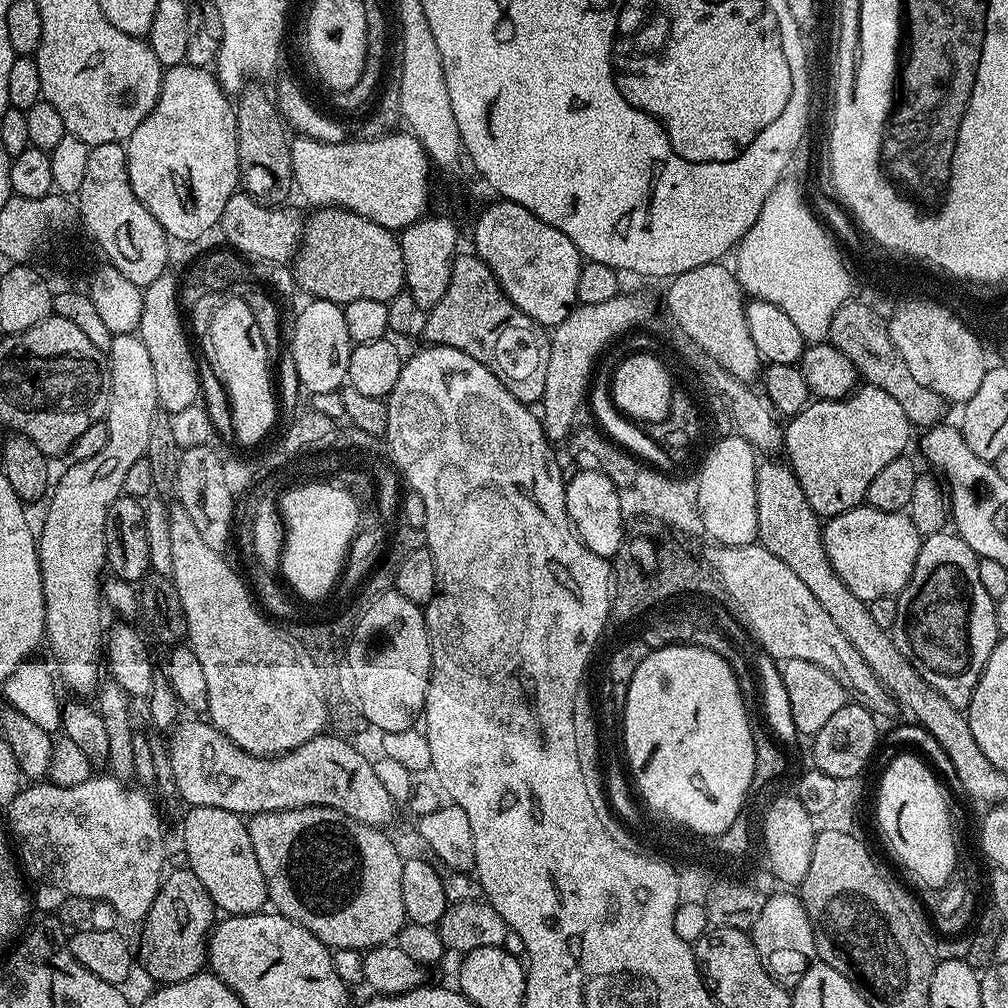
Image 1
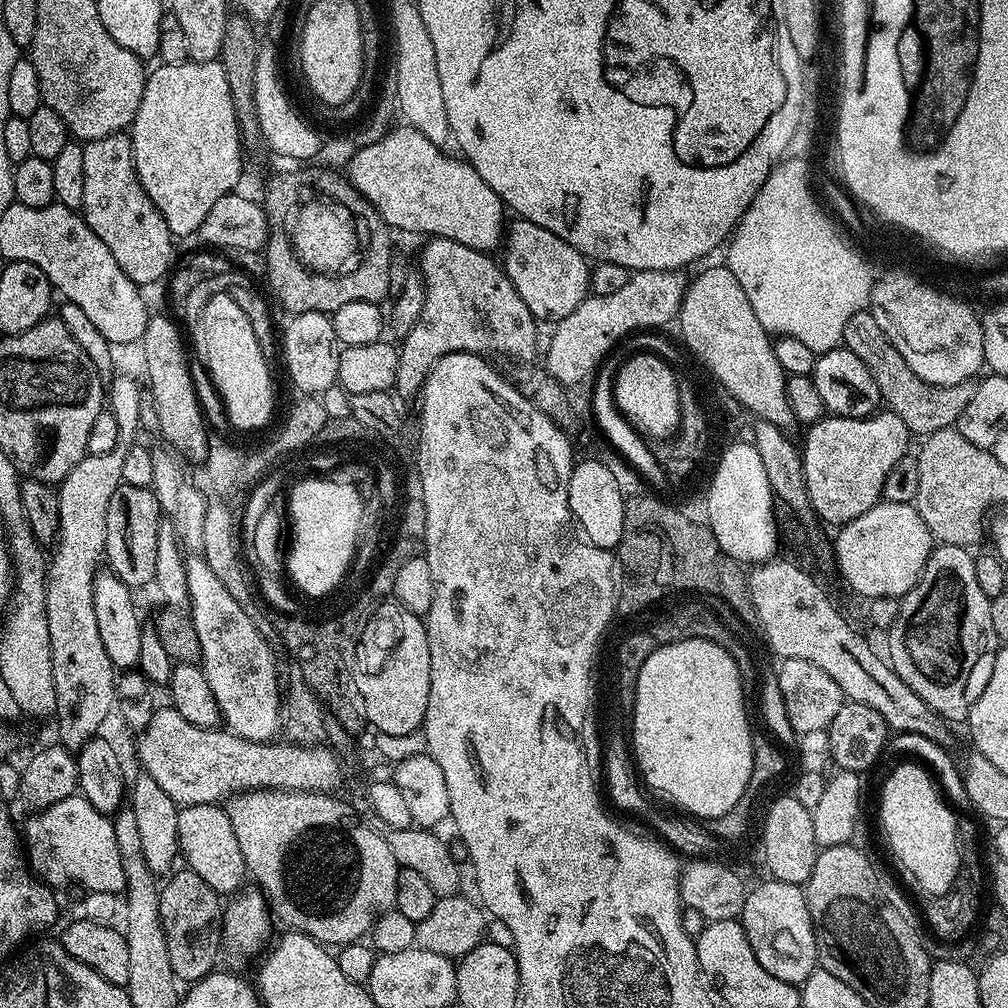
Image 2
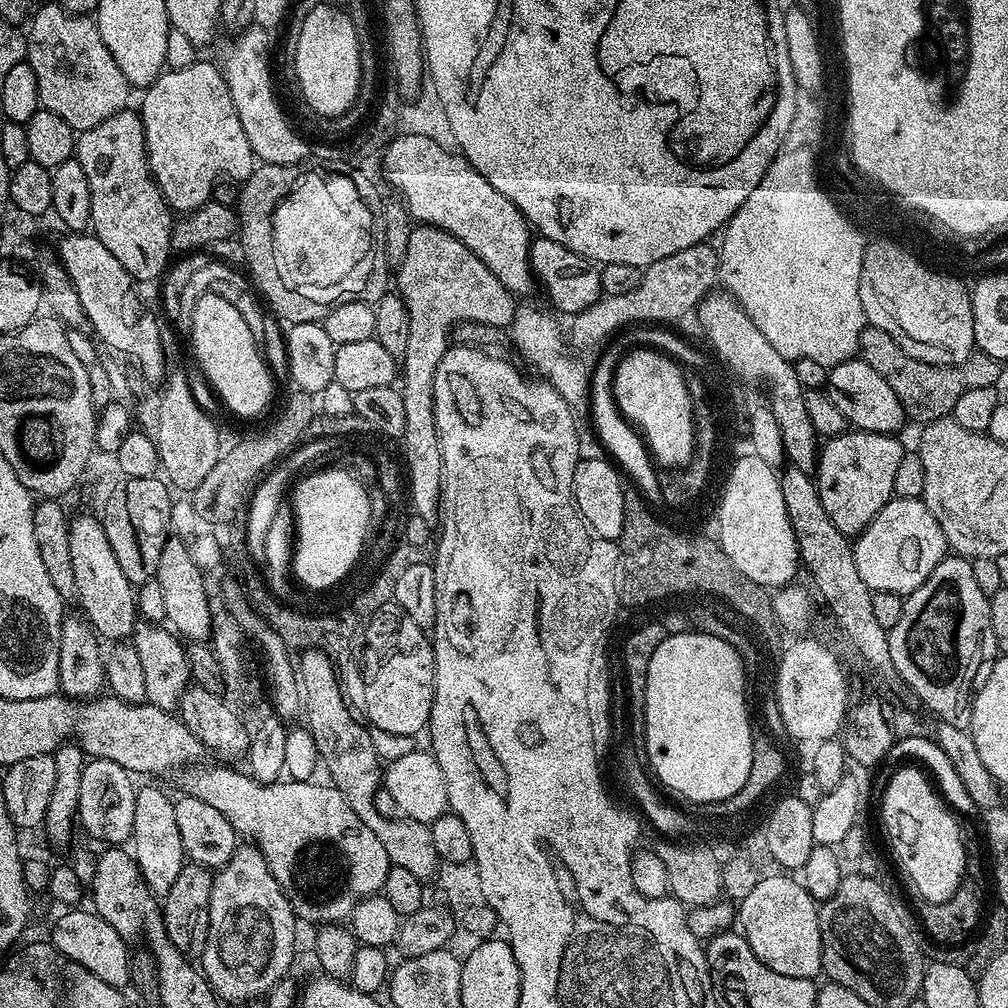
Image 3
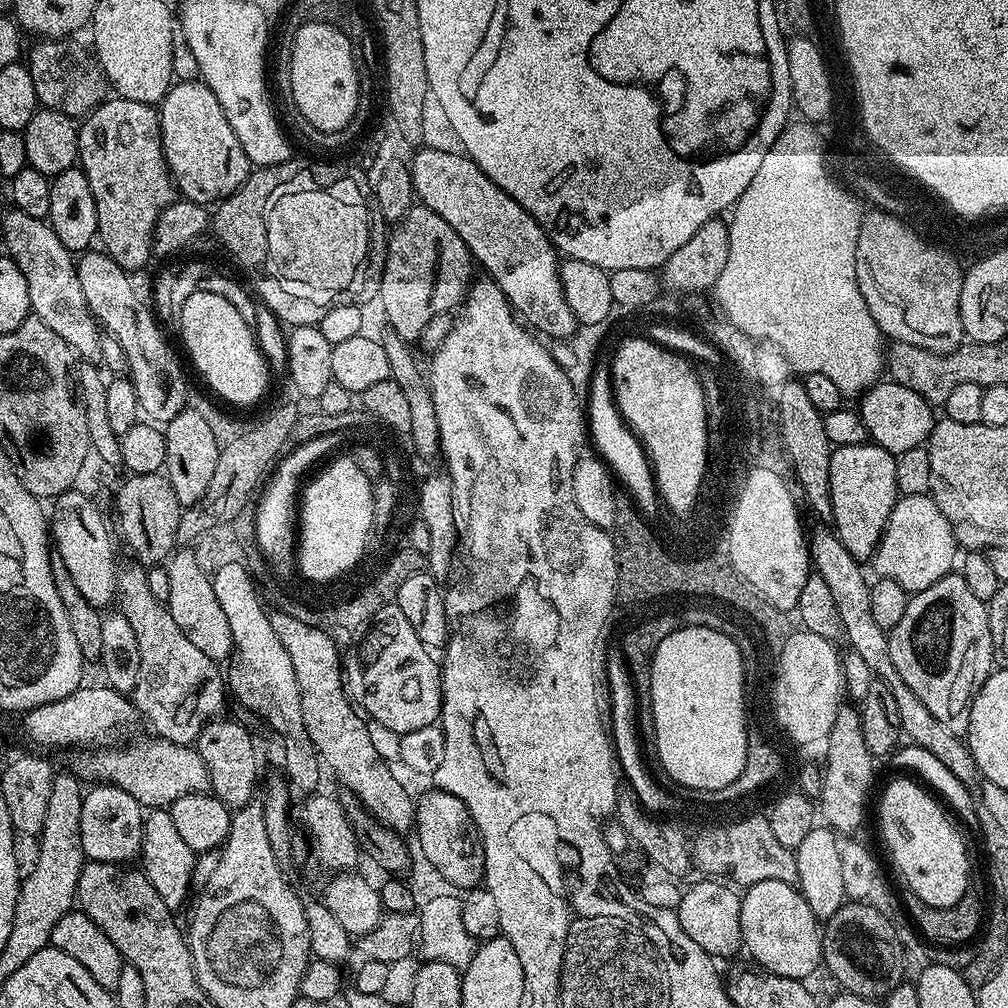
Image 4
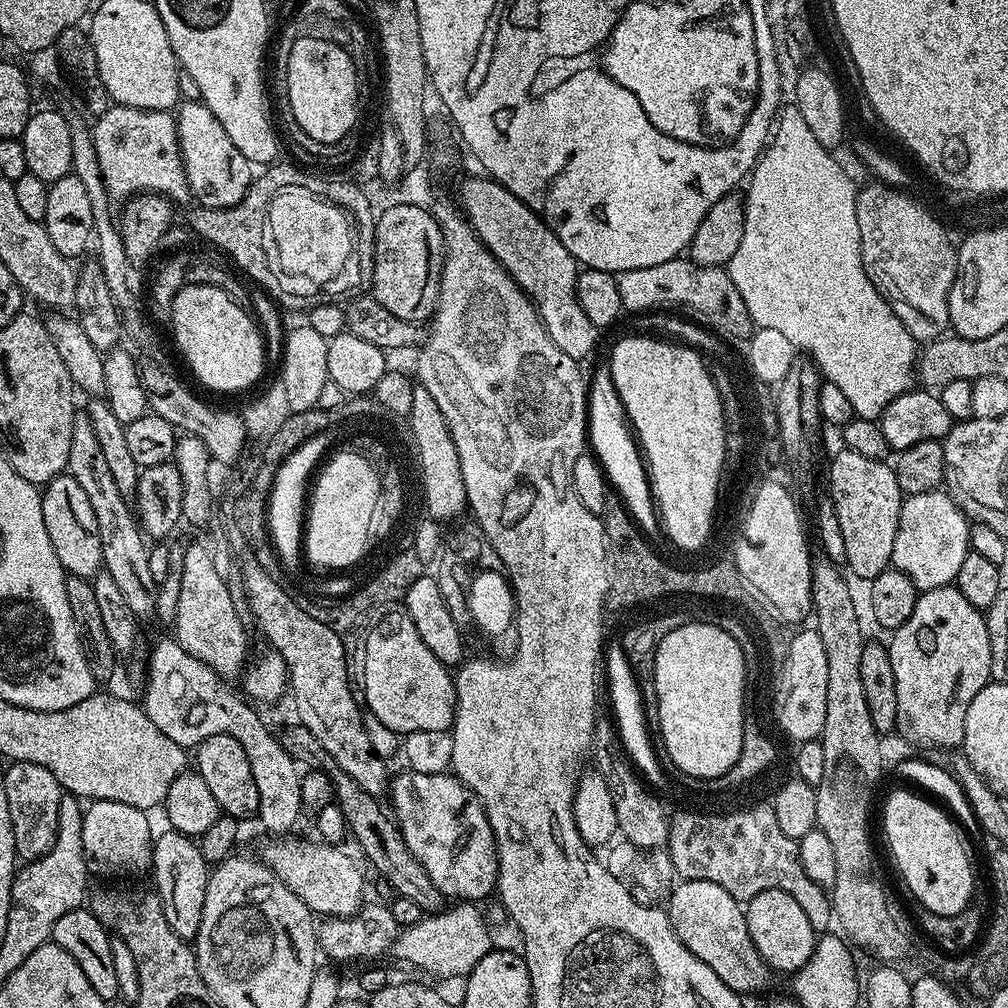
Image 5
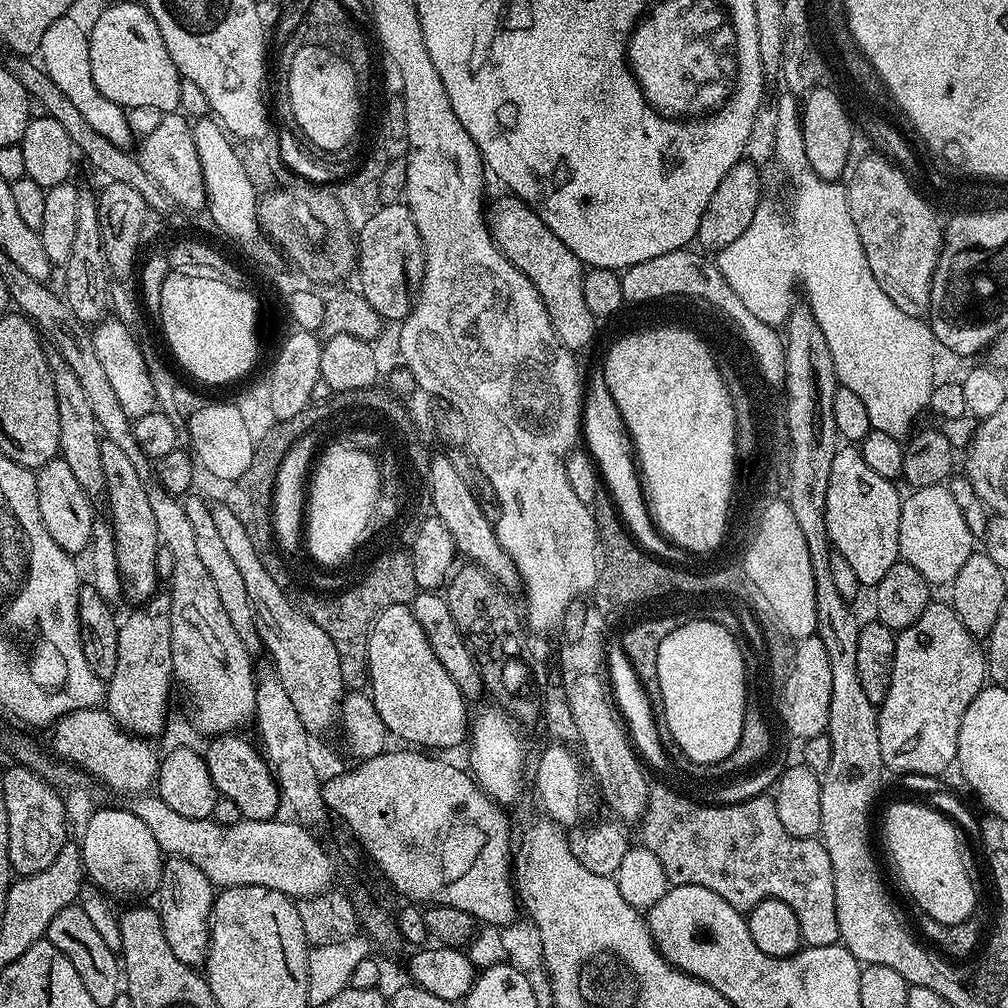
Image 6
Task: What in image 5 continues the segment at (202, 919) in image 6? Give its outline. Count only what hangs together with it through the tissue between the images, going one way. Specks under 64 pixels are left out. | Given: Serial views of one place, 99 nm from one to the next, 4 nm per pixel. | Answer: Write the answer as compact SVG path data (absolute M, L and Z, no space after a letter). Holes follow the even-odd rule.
M165 830L161 836L159 833L152 841L151 871L156 872L154 891L160 898L166 922L170 922L170 930L174 930L178 938L195 941L198 926L202 926L202 902L206 902L206 886L210 875L210 865L202 858L199 843L180 832Z

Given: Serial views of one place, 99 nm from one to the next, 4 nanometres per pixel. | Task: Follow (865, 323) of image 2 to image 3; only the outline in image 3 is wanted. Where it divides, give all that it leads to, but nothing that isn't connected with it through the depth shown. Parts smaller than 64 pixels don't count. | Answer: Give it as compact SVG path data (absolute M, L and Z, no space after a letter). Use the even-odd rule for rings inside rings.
M865 326L860 335L860 346L858 349L859 359L874 370L874 374L879 374L898 394L898 402L902 402L904 415L909 421L917 420L920 426L931 423L932 420L951 417L954 410L954 402L966 394L966 390L978 390L978 386L996 388L999 385L1000 371L1002 365L999 360L990 358L986 353L976 350L972 357L961 364L951 366L941 366L939 364L927 364L918 358L910 358L886 334L886 330L878 330L871 326Z

